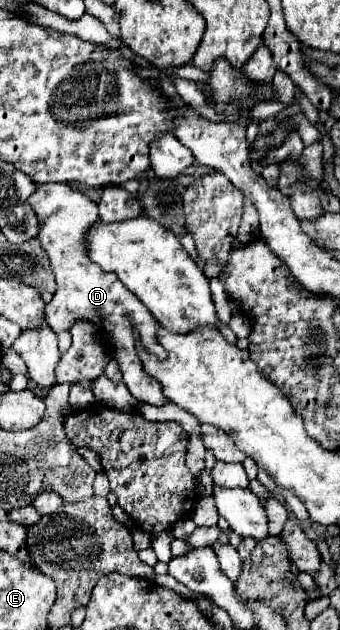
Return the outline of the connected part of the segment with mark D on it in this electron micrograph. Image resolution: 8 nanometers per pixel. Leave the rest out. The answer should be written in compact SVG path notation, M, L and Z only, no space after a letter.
M45 183L37 185L35 193L29 197L29 205L35 209L39 217L39 235L41 247L47 251L55 279L57 279L57 293L53 299L45 305L45 319L51 325L55 333L69 331L75 319L87 319L91 321L105 341L111 347L113 359L119 363L123 373L123 383L131 391L131 395L149 405L165 405L169 399L163 395L163 387L159 381L151 379L141 365L141 359L137 357L137 351L133 347L133 327L131 321L135 321L135 331L141 335L141 343L147 351L155 353L157 357L165 359L165 349L157 343L157 329L159 323L153 319L149 309L141 305L141 301L119 281L115 273L107 275L101 267L97 267L85 251L85 233L87 227L97 219L97 205L91 203L83 193L74 190L67 183Z

